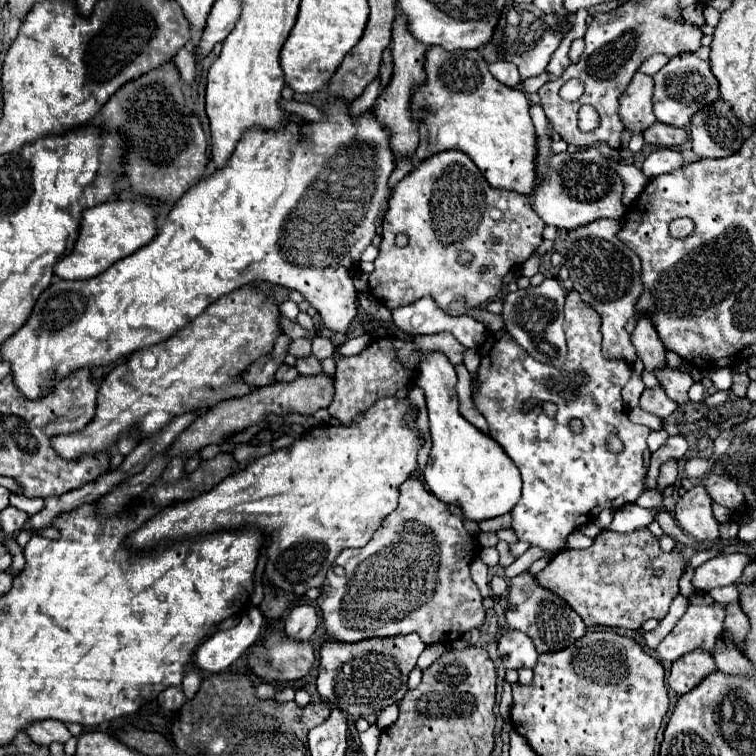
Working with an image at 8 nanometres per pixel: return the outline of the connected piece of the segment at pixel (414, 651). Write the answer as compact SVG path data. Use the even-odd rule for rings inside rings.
M416 633L398 637L372 637L358 645L342 645L342 641L324 641L320 645L320 665L316 687L324 699L350 713L352 717L376 715L384 707L398 703L406 693L408 673L414 669L424 643Z

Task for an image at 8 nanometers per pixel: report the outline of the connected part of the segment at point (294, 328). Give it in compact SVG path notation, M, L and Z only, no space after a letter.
M282 317L282 329L284 329L284 333L286 333L286 335L290 335L290 337L294 337L294 339L298 339L298 337L308 337L308 335L306 335L306 331L304 331L298 323L288 321L286 317Z

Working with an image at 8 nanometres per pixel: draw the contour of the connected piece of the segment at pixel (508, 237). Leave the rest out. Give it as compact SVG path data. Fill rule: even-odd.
M442 151L422 161L414 171L410 171L394 189L390 197L390 209L382 225L382 243L380 253L374 261L374 271L368 279L368 289L374 299L378 299L390 311L402 305L418 301L418 297L430 295L436 305L446 313L450 303L464 299L466 309L482 307L502 289L502 277L510 273L516 265L520 267L542 243L544 221L530 209L526 195L494 189L478 167L462 151ZM398 233L408 235L406 247L396 247L394 239ZM468 251L472 261L462 265L458 261L460 253Z

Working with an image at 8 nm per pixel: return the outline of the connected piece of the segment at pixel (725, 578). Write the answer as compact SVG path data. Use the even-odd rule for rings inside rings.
M732 553L732 555L718 555L706 563L702 563L694 571L692 585L698 591L710 591L716 587L732 585L742 575L742 569L754 561L746 553Z

